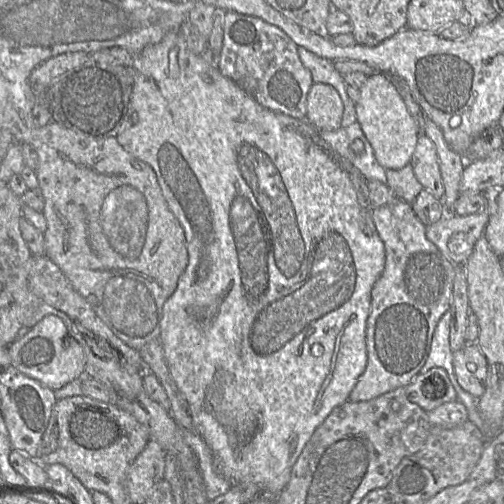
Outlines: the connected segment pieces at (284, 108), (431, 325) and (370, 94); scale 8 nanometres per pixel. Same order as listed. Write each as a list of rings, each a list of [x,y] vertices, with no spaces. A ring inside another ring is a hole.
[[[227,11],[218,69],[265,108],[296,119],[306,117],[311,73],[303,66],[297,45],[278,27],[258,17]]]
[[[403,200],[377,207],[373,222],[385,247],[385,266],[371,290],[371,310],[366,327],[367,366],[358,378],[348,400],[369,401],[398,387],[408,385],[420,372],[428,357],[436,325],[450,309],[456,265],[449,261],[426,237],[426,226]]]
[[[375,73],[369,76],[360,88],[360,98],[355,103],[356,118],[365,137],[373,148],[376,161],[385,170],[398,170],[410,163],[419,136],[422,134],[416,120],[408,112],[401,96],[387,74]]]

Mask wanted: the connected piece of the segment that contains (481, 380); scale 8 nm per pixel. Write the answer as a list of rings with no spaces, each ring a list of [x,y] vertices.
[[[466,344],[452,353],[459,385],[473,397],[480,398],[487,387],[488,362],[478,344]]]

